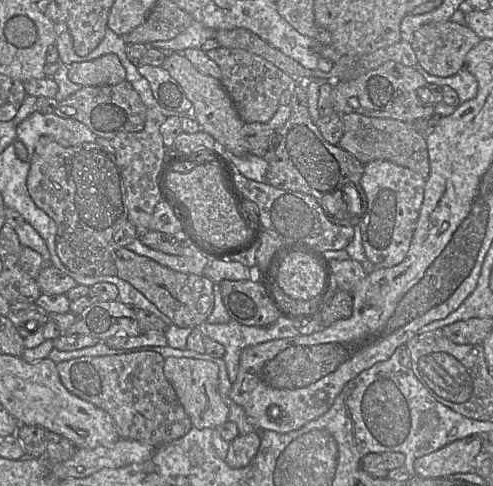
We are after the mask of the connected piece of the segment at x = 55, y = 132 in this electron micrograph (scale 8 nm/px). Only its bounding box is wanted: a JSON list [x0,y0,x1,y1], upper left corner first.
[16,110,98,159]

